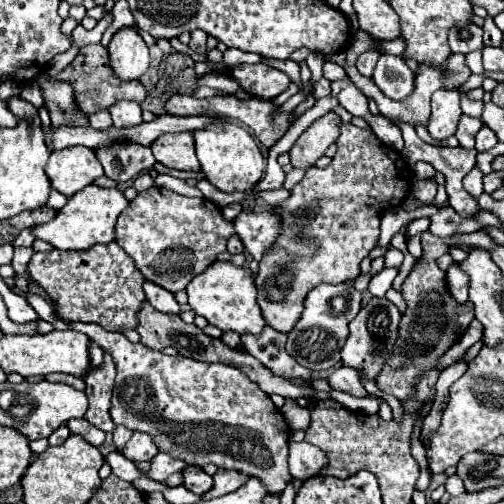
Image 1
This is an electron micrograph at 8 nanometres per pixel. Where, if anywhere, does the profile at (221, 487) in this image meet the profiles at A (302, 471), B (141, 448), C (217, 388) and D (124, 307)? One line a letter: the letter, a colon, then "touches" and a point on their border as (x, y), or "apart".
A: apart
B: apart
C: touches (234, 470)
D: apart

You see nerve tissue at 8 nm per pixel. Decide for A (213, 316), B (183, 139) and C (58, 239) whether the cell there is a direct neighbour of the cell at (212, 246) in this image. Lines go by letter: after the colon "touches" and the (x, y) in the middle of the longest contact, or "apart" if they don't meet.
A: touches (200, 273)
B: apart
C: touches (116, 221)

